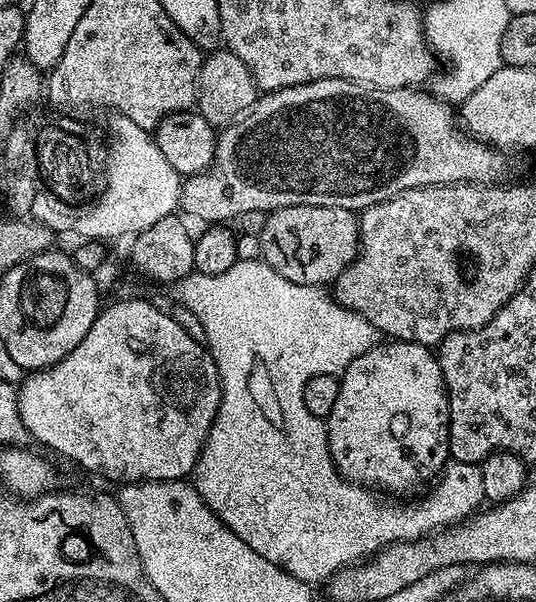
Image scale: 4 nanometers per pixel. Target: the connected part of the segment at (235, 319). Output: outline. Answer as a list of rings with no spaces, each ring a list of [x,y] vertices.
[[[257,258],[238,259],[237,263],[231,265],[231,269],[225,270],[224,273],[215,273],[214,275],[194,273],[183,277],[175,285],[175,291],[177,291],[178,301],[197,318],[197,323],[201,326],[202,333],[205,334],[203,342],[208,347],[221,378],[221,404],[215,413],[215,421],[207,433],[205,447],[201,450],[201,456],[197,458],[191,482],[203,497],[206,505],[217,514],[219,521],[223,521],[223,525],[227,525],[227,529],[231,529],[231,533],[243,537],[243,541],[247,541],[247,545],[251,545],[251,549],[255,549],[255,553],[259,553],[259,557],[267,557],[267,561],[279,565],[287,573],[291,573],[291,577],[295,577],[299,581],[310,585],[324,584],[331,576],[339,573],[345,567],[376,555],[382,547],[390,547],[392,543],[410,543],[413,539],[424,539],[432,535],[433,532],[441,530],[442,527],[452,527],[454,523],[463,522],[486,502],[483,493],[483,473],[480,466],[475,463],[456,461],[446,463],[436,482],[424,492],[425,499],[417,499],[414,503],[401,501],[398,502],[401,503],[398,507],[392,503],[392,501],[394,502],[392,498],[386,497],[376,490],[362,487],[360,483],[351,483],[338,473],[329,452],[329,432],[326,424],[319,417],[315,417],[315,413],[307,413],[307,405],[303,405],[303,389],[307,385],[307,381],[316,375],[340,376],[341,372],[347,369],[347,365],[351,365],[351,361],[355,361],[355,357],[363,357],[363,353],[367,353],[375,346],[379,339],[379,333],[375,329],[375,325],[371,325],[371,321],[367,321],[359,313],[355,313],[342,303],[337,302],[328,290],[287,281],[287,277],[283,277],[278,271],[271,269],[271,265],[267,265],[264,259]]]

